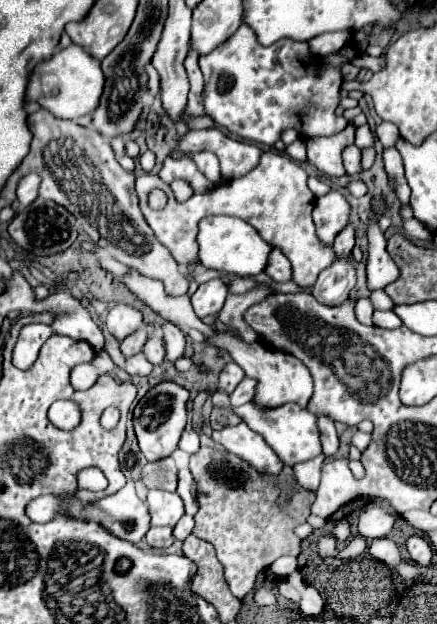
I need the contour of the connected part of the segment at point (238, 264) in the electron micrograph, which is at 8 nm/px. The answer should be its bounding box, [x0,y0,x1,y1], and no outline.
[198,216,272,276]

